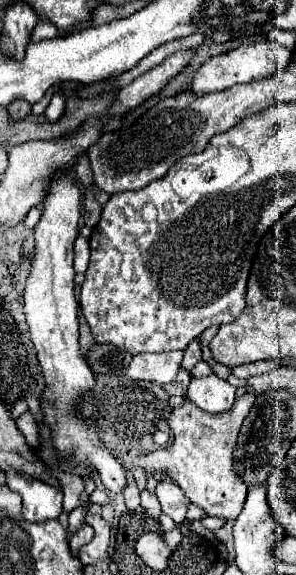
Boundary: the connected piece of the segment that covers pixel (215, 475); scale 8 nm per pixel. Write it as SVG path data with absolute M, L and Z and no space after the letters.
M246 393L234 401L234 409L230 413L210 415L200 411L192 401L184 401L182 407L172 409L168 415L168 425L174 433L174 441L168 449L152 451L134 459L146 473L166 471L184 491L184 495L198 507L204 509L206 515L214 515L226 521L232 521L242 511L246 501L246 483L238 477L234 469L234 447L238 439L240 425L254 405L256 393Z

